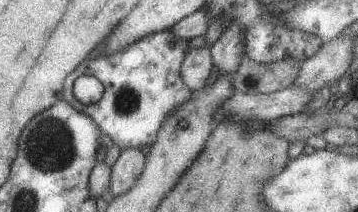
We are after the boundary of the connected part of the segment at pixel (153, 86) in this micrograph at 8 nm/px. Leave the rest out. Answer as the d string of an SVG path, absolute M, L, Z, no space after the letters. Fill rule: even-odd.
M166 29L143 36L111 55L84 60L66 76L62 98L74 110L89 116L102 136L107 136L121 151L140 150L142 146L150 148L157 139L162 123L192 96L191 90L182 82L179 71L185 52L188 51L187 42L176 39ZM80 75L94 76L102 83L104 90L98 102L83 105L73 97L73 80Z

